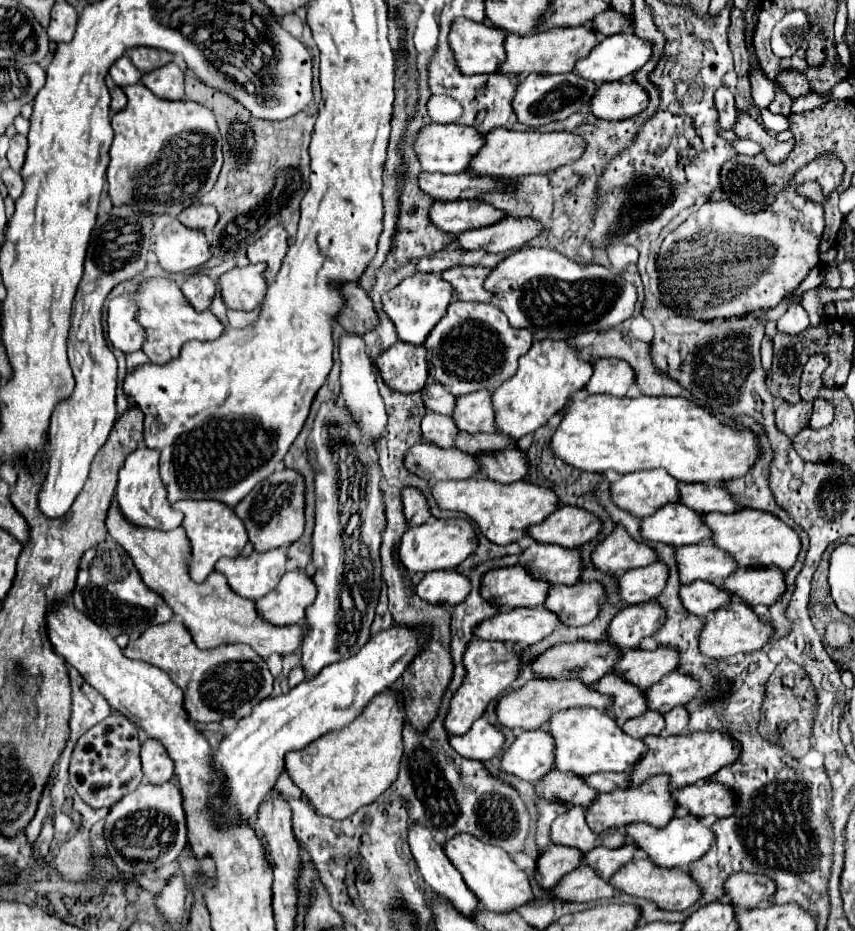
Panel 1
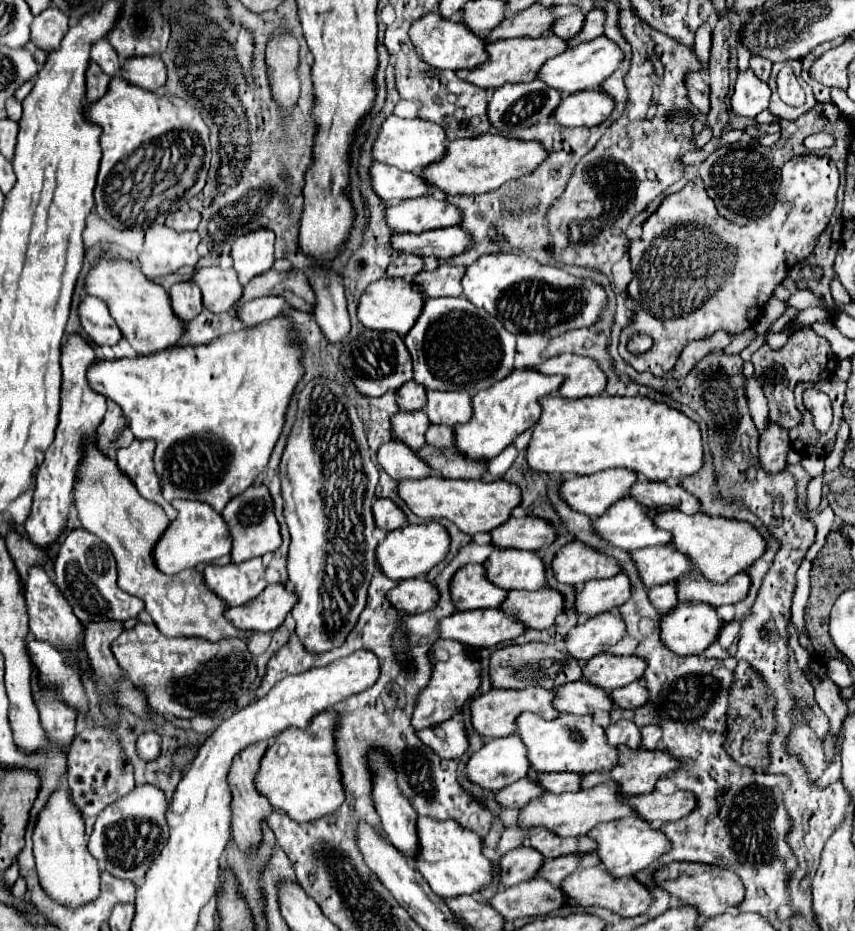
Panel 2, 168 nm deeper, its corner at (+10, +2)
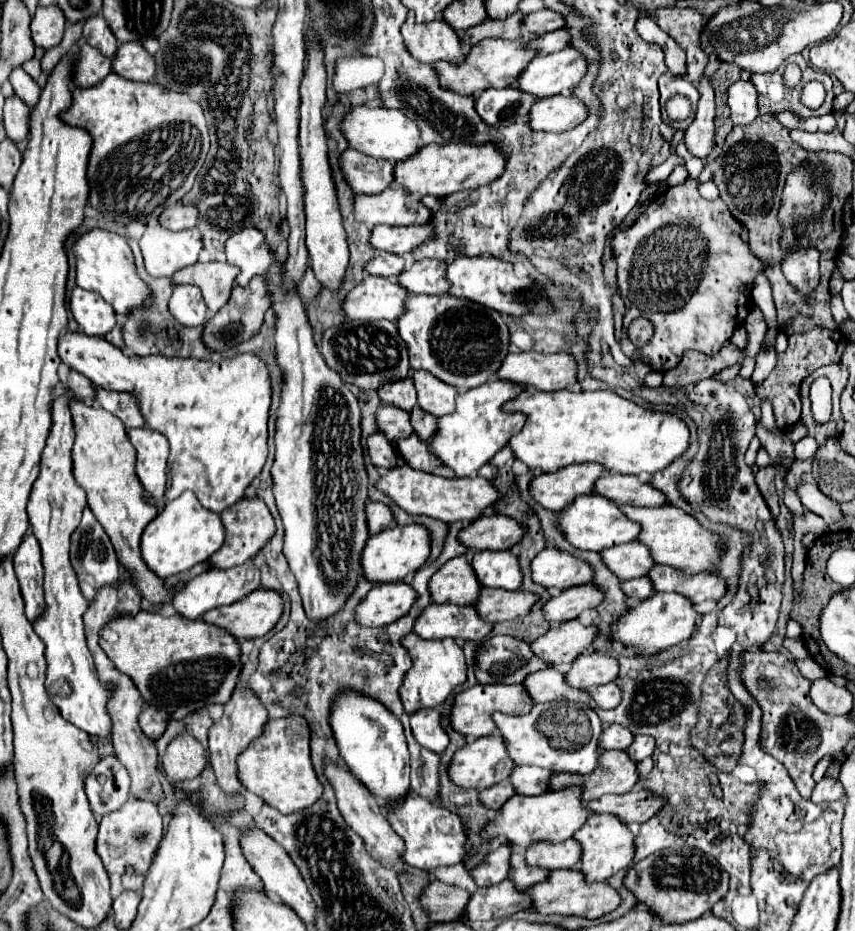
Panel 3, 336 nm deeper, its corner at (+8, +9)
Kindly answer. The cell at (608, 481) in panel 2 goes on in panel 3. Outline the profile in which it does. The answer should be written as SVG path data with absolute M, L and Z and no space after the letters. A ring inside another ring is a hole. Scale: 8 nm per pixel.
M597 463L569 465L555 473L541 473L531 481L531 495L543 507L561 511L561 507L569 507L577 495L591 495L593 483L605 473L605 467Z

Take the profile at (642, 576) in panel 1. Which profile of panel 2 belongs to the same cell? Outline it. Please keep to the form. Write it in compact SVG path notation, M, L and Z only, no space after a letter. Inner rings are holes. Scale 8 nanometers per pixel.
M617 574L607 580L591 580L575 596L575 612L585 616L597 616L601 612L615 610L631 596L631 584L625 574Z

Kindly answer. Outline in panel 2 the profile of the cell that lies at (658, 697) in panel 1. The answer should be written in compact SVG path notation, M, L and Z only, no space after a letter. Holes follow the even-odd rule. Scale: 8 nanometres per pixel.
M631 682L623 688L613 690L611 700L615 706L619 708L635 708L635 706L643 706L643 702L647 702L647 688L641 682Z

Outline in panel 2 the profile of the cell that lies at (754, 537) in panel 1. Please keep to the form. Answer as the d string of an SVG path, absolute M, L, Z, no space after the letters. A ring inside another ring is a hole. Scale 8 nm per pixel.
M677 510L659 512L653 518L655 526L671 532L671 542L675 550L685 554L695 570L699 570L707 580L711 582L725 582L737 572L745 572L763 552L765 552L765 540L763 536L747 522L727 520L719 516L705 516L701 512L697 514L683 514Z

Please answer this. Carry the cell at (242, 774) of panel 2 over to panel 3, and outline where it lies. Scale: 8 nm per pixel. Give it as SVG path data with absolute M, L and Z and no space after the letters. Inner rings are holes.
M239 689L225 703L223 719L211 727L211 731L209 731L209 757L211 757L215 777L217 777L217 785L227 795L239 795L245 789L237 777L237 755L241 755L241 751L245 751L249 747L249 743L263 733L267 719L269 719L269 715L267 715L265 707L257 701L257 697L253 697L247 689Z

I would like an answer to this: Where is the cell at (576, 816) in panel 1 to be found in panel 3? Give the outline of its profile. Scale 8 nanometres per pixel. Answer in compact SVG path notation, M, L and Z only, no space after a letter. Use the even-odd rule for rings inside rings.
M575 839L565 843L533 843L527 849L525 859L529 865L539 865L545 869L561 869L561 867L575 867L581 857L581 847L577 847ZM573 857L573 861L569 861Z

